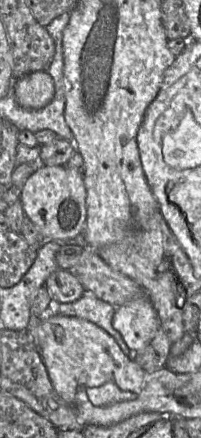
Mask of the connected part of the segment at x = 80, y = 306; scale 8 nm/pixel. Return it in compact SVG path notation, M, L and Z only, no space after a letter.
M84 293L80 299L70 303L57 303L52 300L51 311L48 314L77 317L96 324L111 335L123 353L134 361L136 351L128 348L121 334L112 325L115 311L116 307L112 304L92 294Z

